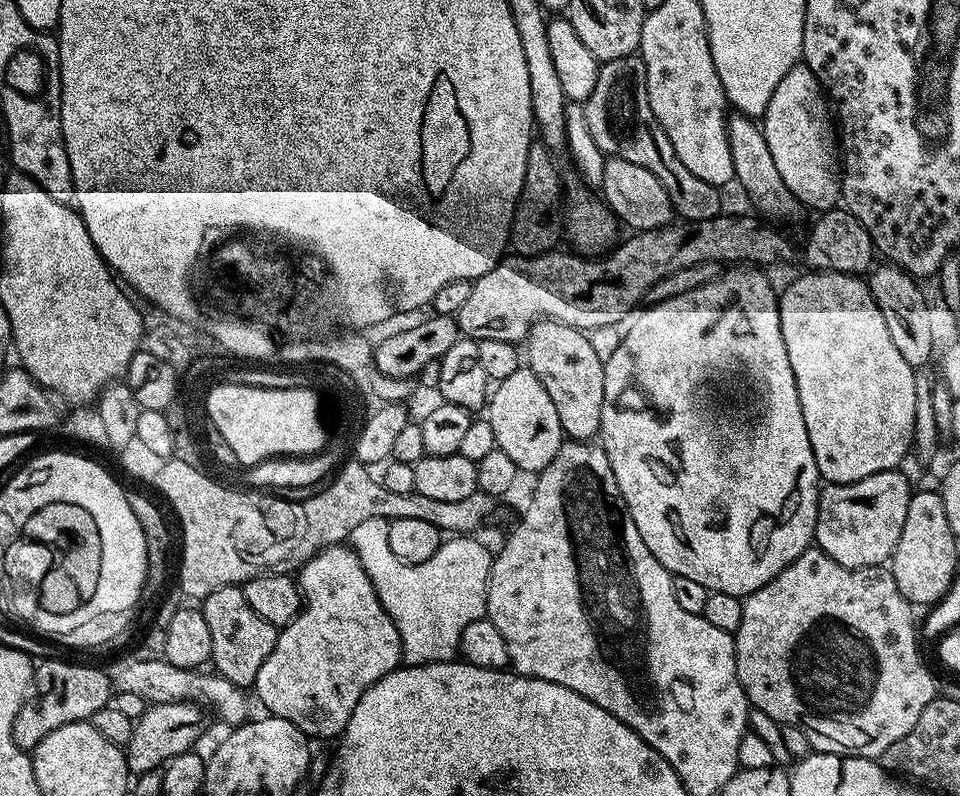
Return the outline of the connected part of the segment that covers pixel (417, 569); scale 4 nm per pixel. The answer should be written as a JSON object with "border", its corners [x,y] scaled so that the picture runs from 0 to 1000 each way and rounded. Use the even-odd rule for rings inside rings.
{"border":[[[385,651],[375,657],[367,668],[365,687],[373,696],[402,771],[410,781],[417,803],[417,817],[422,835],[426,834],[466,834],[476,828],[479,817],[481,791],[490,781],[505,778],[508,766],[508,727],[513,720],[514,695],[507,693],[491,672],[475,671],[464,677],[456,692],[444,706],[424,709],[416,704],[406,691],[404,655],[400,651]]]}

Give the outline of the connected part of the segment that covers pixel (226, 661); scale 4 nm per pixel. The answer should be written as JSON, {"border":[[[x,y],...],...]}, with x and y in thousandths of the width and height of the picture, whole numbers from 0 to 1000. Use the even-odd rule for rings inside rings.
{"border":[[[245,734],[231,736],[211,750],[210,768],[215,788],[219,790],[220,838],[231,852],[244,857],[244,862],[261,866],[269,852],[269,842],[273,842],[273,832],[277,832],[285,817],[290,790],[261,764],[253,737]]]}

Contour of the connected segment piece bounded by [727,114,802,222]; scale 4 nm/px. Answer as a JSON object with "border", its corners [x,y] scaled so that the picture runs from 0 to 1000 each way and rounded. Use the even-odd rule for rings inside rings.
{"border":[[[763,143],[757,147],[758,177],[760,178],[760,198],[765,198],[766,230],[771,231],[773,240],[779,245],[786,265],[801,278],[821,276],[835,265],[835,258],[829,245],[815,229],[815,219],[810,219],[810,207],[806,204],[806,193],[802,193],[802,183],[798,183],[795,160],[780,146]]]}

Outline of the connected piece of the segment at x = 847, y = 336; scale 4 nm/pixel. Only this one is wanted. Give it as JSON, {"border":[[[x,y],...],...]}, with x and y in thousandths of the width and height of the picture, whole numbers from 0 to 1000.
{"border":[[[847,342],[836,343],[818,367],[810,372],[813,383],[813,413],[815,425],[819,430],[819,445],[823,450],[825,469],[829,476],[829,500],[835,515],[835,525],[840,530],[840,545],[844,545],[844,560],[848,565],[848,580],[852,580],[855,599],[865,608],[884,608],[894,606],[906,595],[927,593],[939,587],[942,572],[951,562],[950,546],[952,545],[952,475],[955,464],[951,462],[940,445],[935,445],[931,428],[927,426],[927,415],[923,415],[923,405],[919,399],[919,389],[908,373],[908,366],[895,345],[883,347],[879,342]]]}

